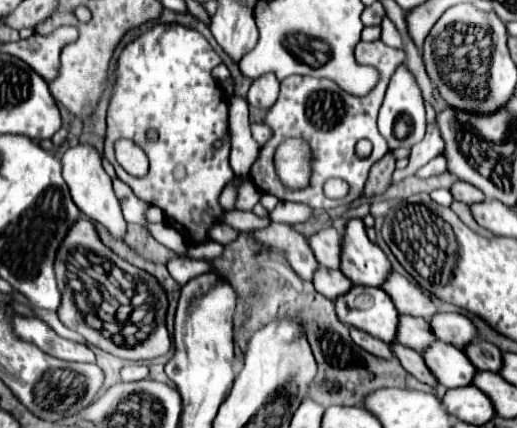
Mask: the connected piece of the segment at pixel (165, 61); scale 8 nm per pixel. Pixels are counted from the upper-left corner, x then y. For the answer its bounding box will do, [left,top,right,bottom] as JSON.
[104,25,232,243]

